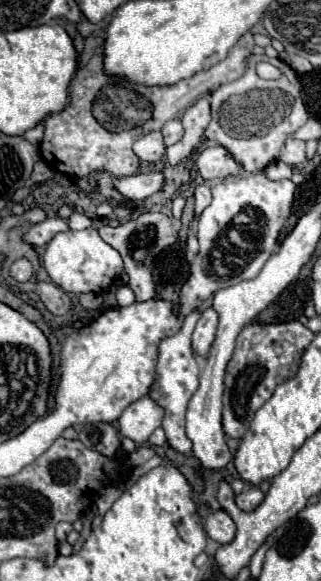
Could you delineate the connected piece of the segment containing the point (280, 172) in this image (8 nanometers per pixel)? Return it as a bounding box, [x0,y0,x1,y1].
[265,161,293,181]

